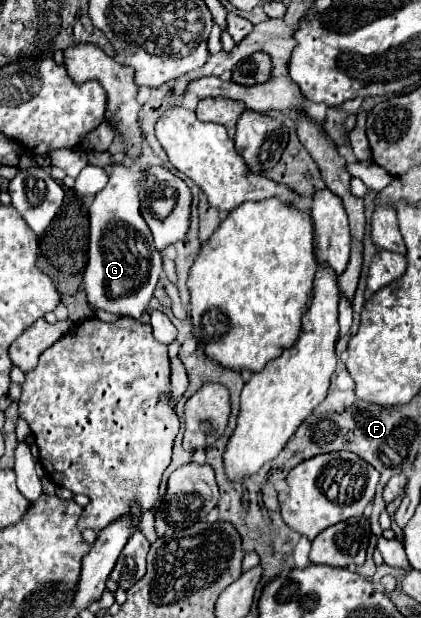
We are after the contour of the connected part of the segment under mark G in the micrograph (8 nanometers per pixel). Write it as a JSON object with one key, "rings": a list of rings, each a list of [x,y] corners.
{"rings":[[[89,152],[88,161],[99,168],[111,166],[111,174],[109,184],[95,194],[89,206],[89,262],[83,274],[87,302],[119,316],[139,318],[149,306],[163,272],[163,262],[151,240],[151,230],[139,212],[137,186],[147,180],[147,170],[115,164],[109,152]]]}

